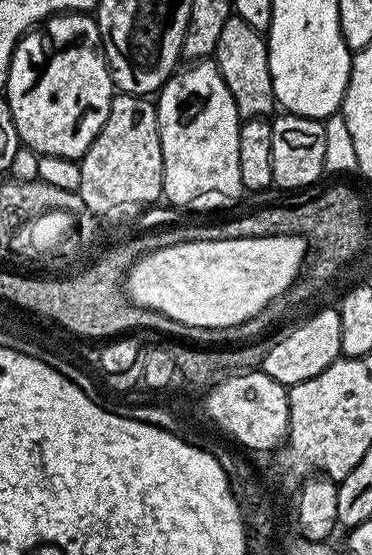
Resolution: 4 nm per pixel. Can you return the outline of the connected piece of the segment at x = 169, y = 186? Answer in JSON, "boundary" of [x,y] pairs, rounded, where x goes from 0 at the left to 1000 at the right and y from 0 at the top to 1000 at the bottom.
{"boundary":[[[527,108],[505,121],[476,124],[430,157],[417,178],[425,231],[435,252],[435,295],[441,297],[438,362],[473,371],[505,371],[556,350],[594,350],[602,357],[634,357],[659,348],[651,317],[640,317],[640,238],[651,218],[629,173],[597,144],[597,130],[570,108]]]}

